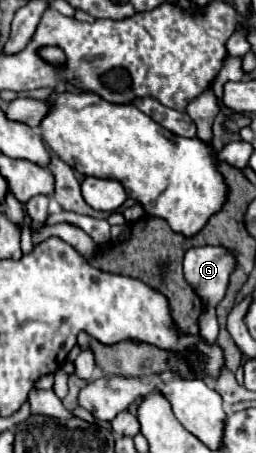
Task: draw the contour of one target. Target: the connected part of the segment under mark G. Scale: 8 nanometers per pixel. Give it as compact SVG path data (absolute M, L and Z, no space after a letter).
M203 246L185 253L185 279L203 299L215 307L225 295L229 277L236 267L234 255L221 246Z

